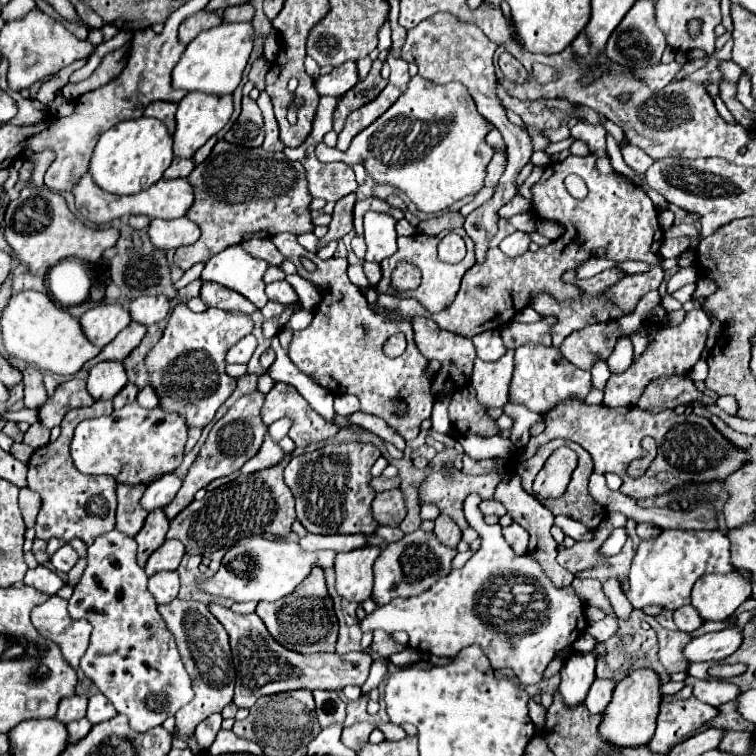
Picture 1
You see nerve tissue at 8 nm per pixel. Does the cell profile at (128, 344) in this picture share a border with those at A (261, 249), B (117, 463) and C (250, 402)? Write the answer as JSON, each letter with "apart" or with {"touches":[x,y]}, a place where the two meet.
{"A":"apart","B":"apart","C":"apart"}

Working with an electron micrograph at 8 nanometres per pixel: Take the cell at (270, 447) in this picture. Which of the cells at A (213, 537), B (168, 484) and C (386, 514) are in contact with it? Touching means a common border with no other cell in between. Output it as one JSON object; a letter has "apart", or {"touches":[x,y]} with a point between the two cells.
{"A":{"touches":[262,469]},"B":"apart","C":"apart"}

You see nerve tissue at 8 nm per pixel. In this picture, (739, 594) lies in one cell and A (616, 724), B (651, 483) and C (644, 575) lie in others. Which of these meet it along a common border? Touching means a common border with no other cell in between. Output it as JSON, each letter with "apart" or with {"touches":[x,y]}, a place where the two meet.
{"A":"apart","B":"apart","C":{"touches":[703,576]}}

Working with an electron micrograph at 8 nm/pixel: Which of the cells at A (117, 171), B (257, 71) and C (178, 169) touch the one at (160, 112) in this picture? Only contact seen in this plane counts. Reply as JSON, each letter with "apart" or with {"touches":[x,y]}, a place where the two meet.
{"A":{"touches":[161,121]},"B":"apart","C":"apart"}

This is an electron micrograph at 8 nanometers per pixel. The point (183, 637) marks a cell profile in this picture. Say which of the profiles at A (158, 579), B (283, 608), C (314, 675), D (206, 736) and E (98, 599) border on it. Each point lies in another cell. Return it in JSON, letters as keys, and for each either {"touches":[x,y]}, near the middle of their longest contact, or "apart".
{"A":{"touches":[167,602]},"B":"apart","C":{"touches":[230,648]},"D":{"touches":[204,719]},"E":{"touches":[185,671]}}

